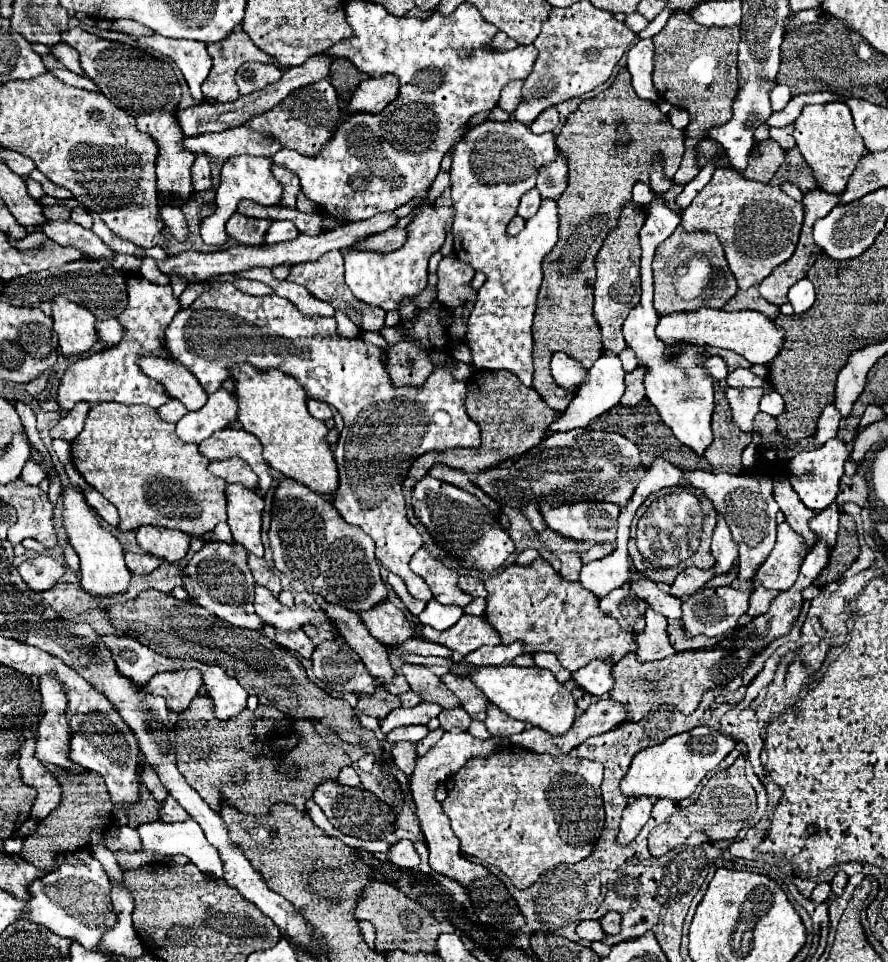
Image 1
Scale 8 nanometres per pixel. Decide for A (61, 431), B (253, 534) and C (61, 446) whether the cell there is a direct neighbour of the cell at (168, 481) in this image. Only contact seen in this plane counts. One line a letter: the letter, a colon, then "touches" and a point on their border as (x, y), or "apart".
A: touches (83, 426)
B: touches (226, 502)
C: touches (70, 452)

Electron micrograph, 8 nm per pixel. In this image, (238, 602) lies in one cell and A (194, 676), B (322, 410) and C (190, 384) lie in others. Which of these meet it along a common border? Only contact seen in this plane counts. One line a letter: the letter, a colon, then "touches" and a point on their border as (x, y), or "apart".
A: apart
B: apart
C: apart

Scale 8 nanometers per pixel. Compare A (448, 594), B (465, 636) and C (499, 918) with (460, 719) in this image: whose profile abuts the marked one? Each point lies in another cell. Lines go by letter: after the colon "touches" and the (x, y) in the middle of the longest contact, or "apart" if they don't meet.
A: apart
B: apart
C: touches (455, 732)

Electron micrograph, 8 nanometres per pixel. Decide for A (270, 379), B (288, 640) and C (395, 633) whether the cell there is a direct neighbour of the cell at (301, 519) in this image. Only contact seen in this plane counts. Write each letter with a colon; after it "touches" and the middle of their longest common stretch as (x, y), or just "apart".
A: touches (307, 487)
B: apart
C: touches (372, 607)

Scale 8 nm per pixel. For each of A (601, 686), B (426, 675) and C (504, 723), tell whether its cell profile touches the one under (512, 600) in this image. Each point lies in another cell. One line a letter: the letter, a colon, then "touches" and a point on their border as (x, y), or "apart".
A: touches (591, 661)
B: apart
C: apart

